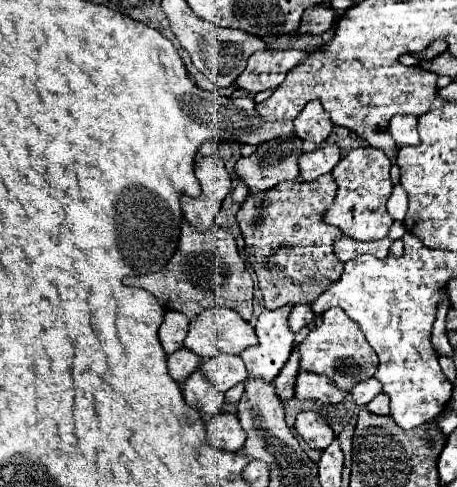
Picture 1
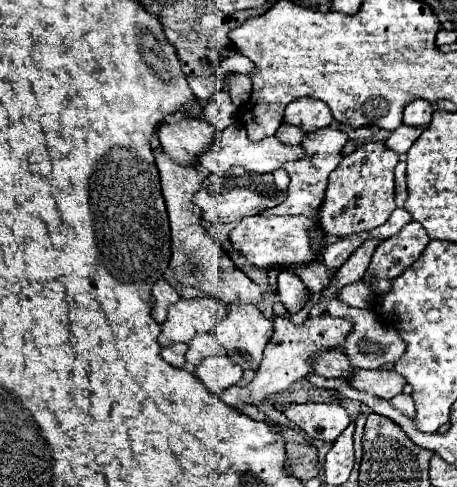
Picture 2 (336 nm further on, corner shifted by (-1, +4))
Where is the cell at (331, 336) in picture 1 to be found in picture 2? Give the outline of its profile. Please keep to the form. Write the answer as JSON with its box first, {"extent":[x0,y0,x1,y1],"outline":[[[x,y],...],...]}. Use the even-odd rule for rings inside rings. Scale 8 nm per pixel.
{"extent":[312,298,406,368],"outline":[[[340,298],[328,300],[324,304],[314,304],[312,308],[324,308],[332,318],[344,318],[344,320],[352,322],[352,332],[350,332],[348,340],[344,340],[342,352],[348,354],[348,362],[354,364],[354,368],[380,368],[384,364],[392,366],[406,350],[406,344],[400,338],[400,334],[396,330],[384,328],[378,322],[378,316],[370,308],[354,308],[346,302],[342,302]]]}

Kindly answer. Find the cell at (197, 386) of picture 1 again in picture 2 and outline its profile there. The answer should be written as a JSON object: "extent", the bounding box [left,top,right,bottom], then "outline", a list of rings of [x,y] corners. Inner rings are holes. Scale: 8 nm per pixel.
{"extent":[186,334,222,368],"outline":[[[198,334],[194,336],[194,340],[188,344],[188,352],[186,352],[186,362],[188,366],[196,368],[200,364],[200,360],[208,358],[208,356],[216,356],[222,352],[222,346],[214,340],[212,334]]]}

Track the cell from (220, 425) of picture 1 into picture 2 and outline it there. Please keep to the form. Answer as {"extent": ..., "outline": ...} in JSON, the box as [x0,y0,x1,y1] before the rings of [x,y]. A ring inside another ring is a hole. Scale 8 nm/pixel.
{"extent":[220,314,350,408],"outline":[[[328,314],[318,316],[318,318],[306,318],[302,326],[294,326],[286,318],[274,318],[274,336],[266,344],[264,350],[264,360],[260,364],[260,370],[256,372],[254,380],[246,386],[232,386],[224,394],[220,394],[220,400],[226,402],[232,408],[238,408],[240,404],[260,404],[268,396],[286,390],[292,382],[298,378],[304,378],[310,374],[310,360],[316,352],[328,350],[328,348],[340,348],[344,338],[350,332],[350,322],[342,318],[330,318]]]}

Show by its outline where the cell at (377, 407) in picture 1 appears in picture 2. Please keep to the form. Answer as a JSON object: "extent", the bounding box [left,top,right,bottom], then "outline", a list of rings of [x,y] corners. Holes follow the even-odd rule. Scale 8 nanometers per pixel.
{"extent":[390,394,414,416],"outline":[[[398,394],[398,396],[394,396],[392,400],[390,400],[390,404],[396,408],[396,410],[400,410],[400,412],[404,412],[406,416],[414,416],[414,400],[412,400],[412,396],[408,396],[408,394]]]}

